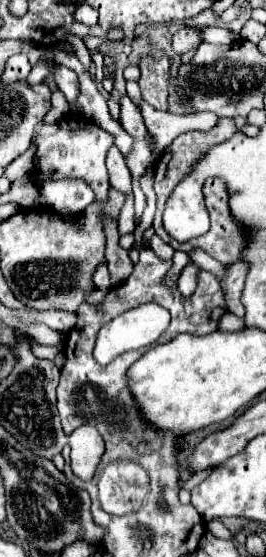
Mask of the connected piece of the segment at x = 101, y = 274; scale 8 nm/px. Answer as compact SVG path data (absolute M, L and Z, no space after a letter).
M101 264L101 266L97 268L93 282L95 282L97 290L101 290L101 292L109 292L109 290L111 290L111 282L109 282L109 270L107 270L107 266Z

